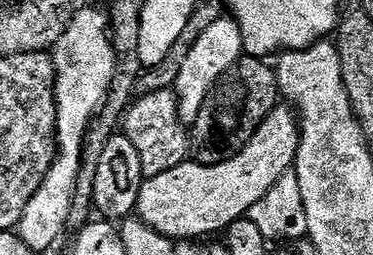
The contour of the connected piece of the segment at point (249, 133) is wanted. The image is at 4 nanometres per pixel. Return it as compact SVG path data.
M244 56L228 72L220 76L218 83L208 92L204 104L200 108L200 116L196 116L194 125L189 127L190 153L189 157L202 166L220 164L232 156L236 156L252 140L256 128L272 111L279 105L280 95L278 92L278 80L273 69L266 67L267 63L261 58L251 58Z

